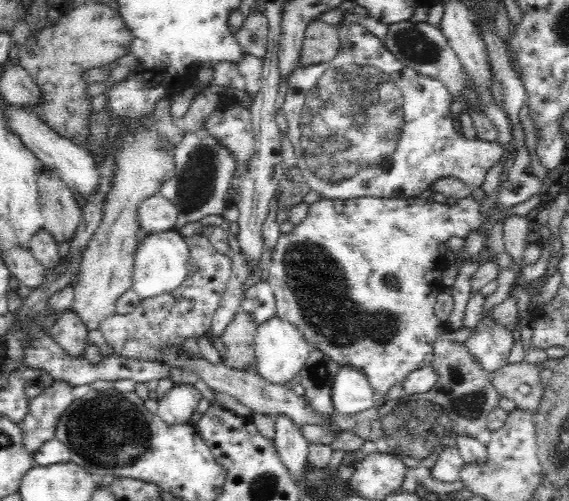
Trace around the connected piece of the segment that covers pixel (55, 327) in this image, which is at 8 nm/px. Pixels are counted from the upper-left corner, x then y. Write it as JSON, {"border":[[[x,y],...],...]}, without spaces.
{"border":[[[66,310],[54,320],[49,336],[54,339],[62,349],[72,355],[81,355],[87,341],[88,329],[85,321],[75,314],[74,310]]]}

